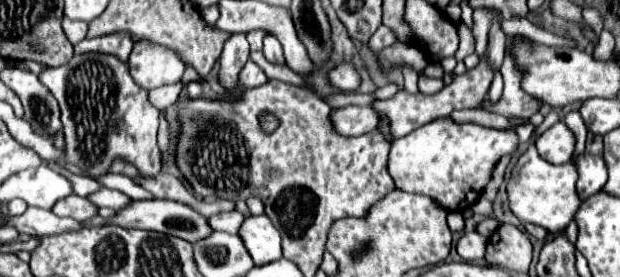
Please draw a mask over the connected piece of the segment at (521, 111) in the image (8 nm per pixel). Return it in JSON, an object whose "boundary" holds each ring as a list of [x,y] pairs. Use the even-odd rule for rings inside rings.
{"boundary":[[[507,46],[501,68],[503,81],[505,81],[503,95],[497,103],[483,101],[481,109],[489,111],[489,113],[503,115],[507,119],[529,119],[533,113],[539,111],[541,103],[537,99],[533,99],[531,95],[527,95],[525,91],[521,91],[523,73],[519,73],[513,65],[515,63],[511,57],[511,47]]]}

